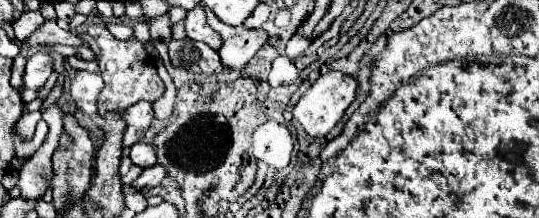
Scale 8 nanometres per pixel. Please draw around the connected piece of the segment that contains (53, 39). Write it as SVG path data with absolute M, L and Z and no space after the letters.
M46 21L42 23L28 39L20 43L22 51L28 51L38 45L48 45L48 43L62 43L62 45L80 45L80 39L72 31L64 31L57 25L57 21Z

